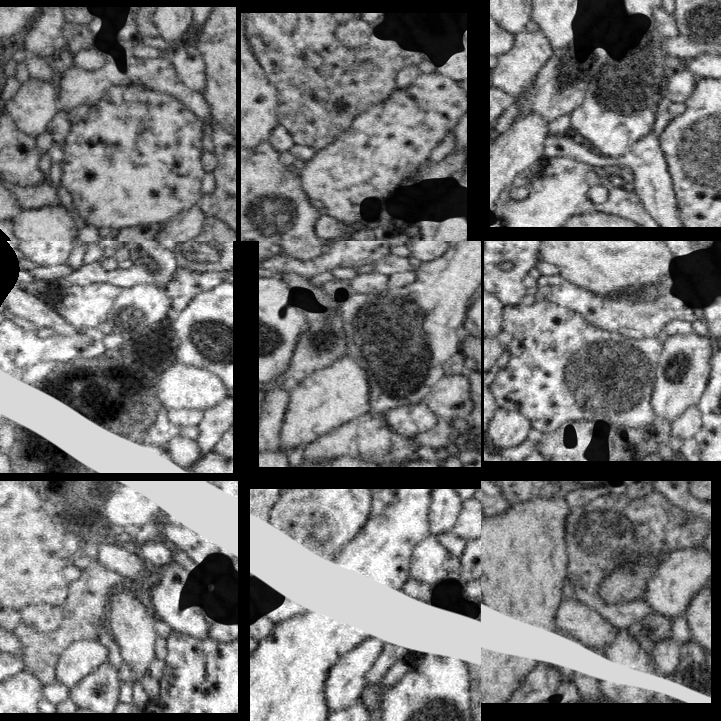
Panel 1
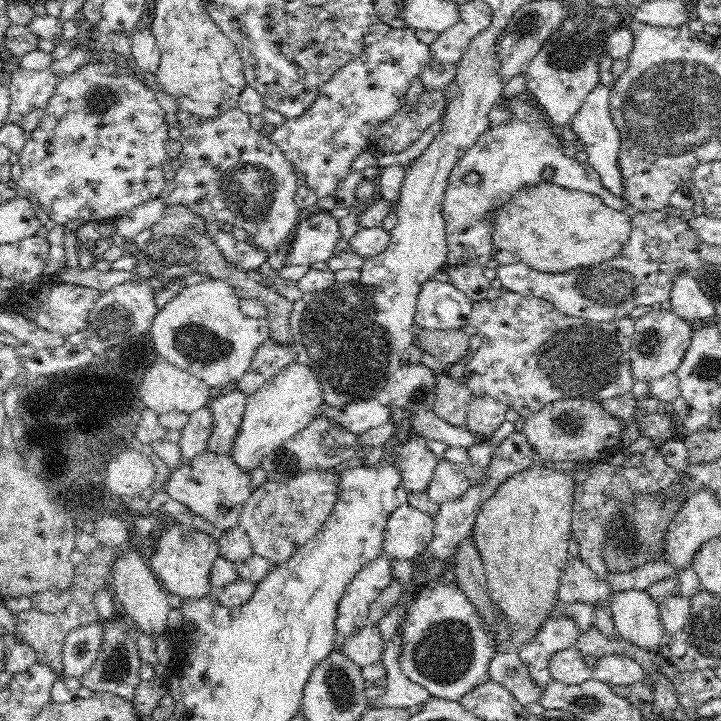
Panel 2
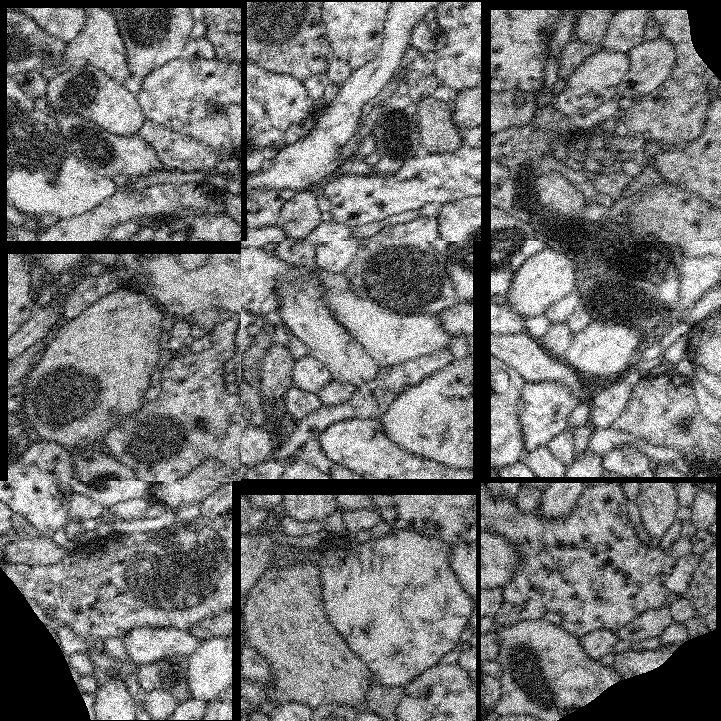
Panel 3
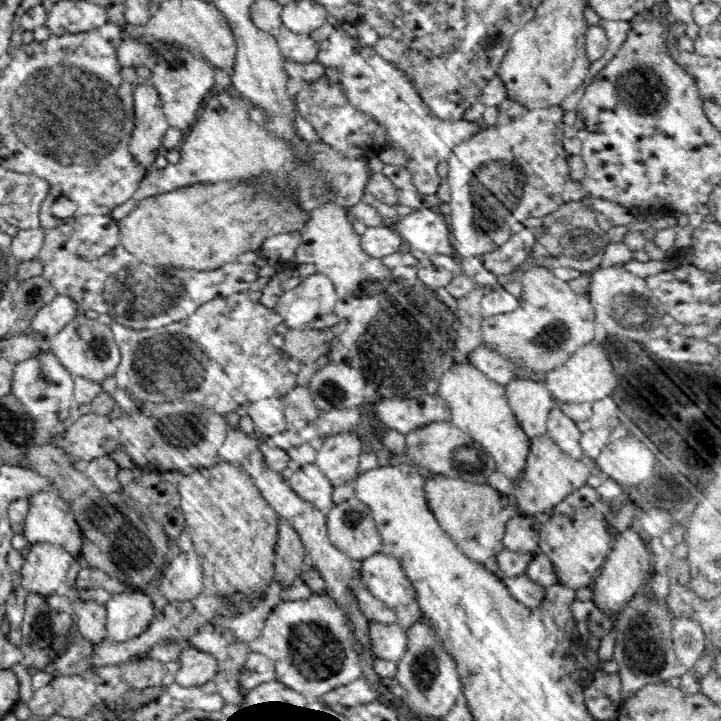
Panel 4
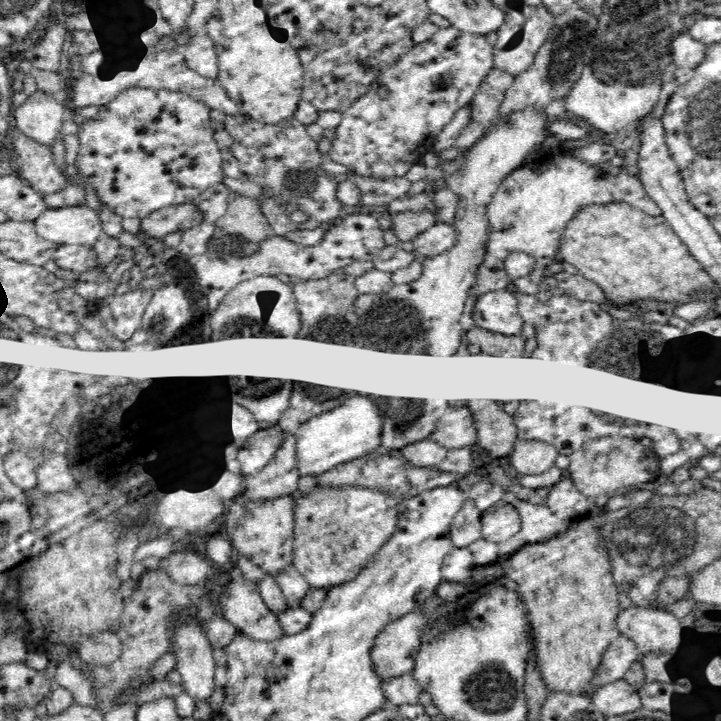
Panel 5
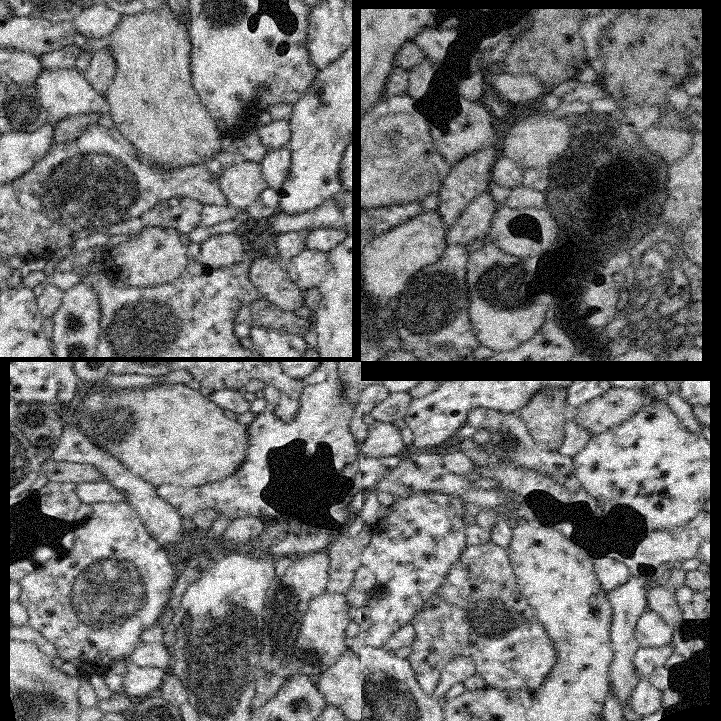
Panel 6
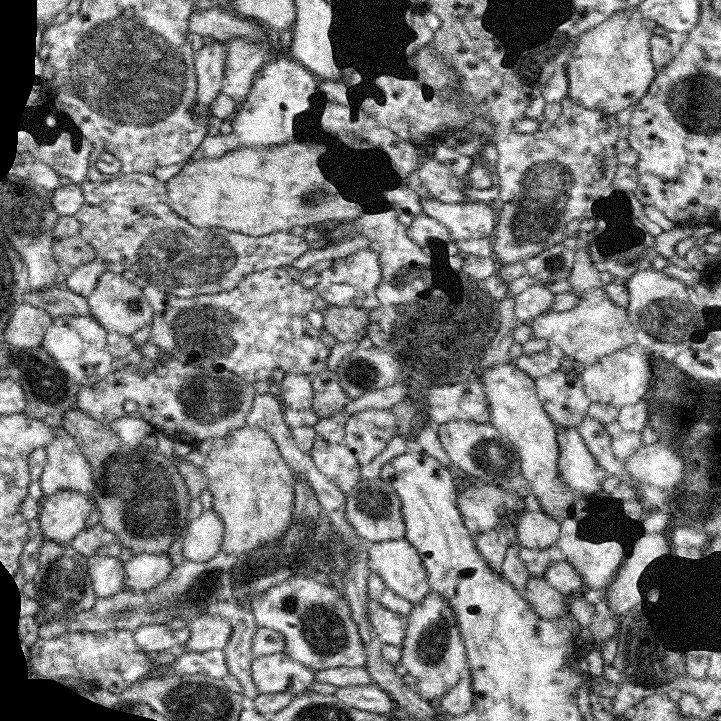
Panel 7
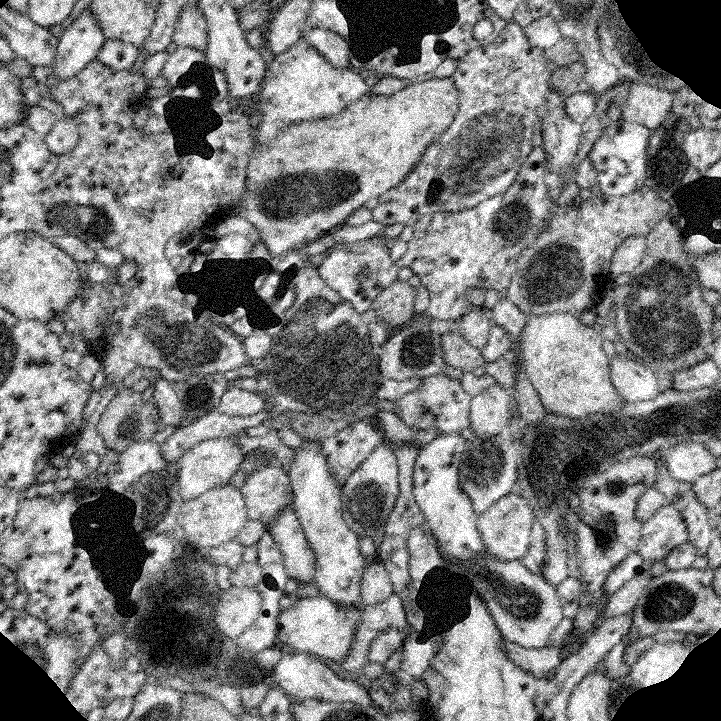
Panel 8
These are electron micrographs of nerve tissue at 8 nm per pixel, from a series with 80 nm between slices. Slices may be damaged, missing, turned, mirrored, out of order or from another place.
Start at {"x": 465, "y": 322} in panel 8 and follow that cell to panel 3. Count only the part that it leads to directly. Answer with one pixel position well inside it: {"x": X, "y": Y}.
{"x": 249, "y": 447}

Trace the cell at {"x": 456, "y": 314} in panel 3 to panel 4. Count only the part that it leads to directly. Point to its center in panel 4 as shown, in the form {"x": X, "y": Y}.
{"x": 561, "y": 430}

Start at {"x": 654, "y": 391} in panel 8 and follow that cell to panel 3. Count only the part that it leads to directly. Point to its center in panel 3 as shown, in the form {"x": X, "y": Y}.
{"x": 213, "y": 667}

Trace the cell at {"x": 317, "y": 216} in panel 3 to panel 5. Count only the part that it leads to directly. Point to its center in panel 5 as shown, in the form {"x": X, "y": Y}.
{"x": 406, "y": 227}

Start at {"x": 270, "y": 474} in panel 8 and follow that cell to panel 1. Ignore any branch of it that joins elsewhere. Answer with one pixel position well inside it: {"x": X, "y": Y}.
{"x": 265, "y": 435}

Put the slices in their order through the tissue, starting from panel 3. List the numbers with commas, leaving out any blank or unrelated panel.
3, 6, 5, 1, 2, 4, 7, 8

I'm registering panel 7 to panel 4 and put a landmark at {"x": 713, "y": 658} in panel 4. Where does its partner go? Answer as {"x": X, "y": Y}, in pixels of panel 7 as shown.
{"x": 716, "y": 676}

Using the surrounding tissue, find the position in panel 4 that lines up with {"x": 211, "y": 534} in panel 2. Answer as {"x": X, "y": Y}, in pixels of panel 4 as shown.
{"x": 544, "y": 529}

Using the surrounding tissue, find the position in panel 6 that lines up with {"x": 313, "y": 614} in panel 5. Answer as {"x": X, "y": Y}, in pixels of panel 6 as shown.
{"x": 403, "y": 66}

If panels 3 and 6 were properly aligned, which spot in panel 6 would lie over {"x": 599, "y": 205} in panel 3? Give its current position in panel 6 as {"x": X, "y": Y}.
{"x": 622, "y": 264}

